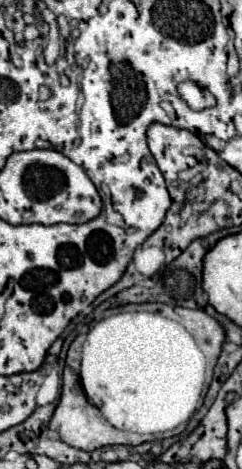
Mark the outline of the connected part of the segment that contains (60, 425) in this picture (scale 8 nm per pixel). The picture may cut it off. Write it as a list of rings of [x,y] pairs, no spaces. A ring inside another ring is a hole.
[[[66,378],[60,402],[58,402],[54,416],[50,420],[50,430],[58,432],[62,442],[66,442],[72,448],[80,448],[80,450],[96,450],[96,448],[110,446],[110,444],[132,444],[132,446],[136,446],[136,444],[154,440],[152,436],[122,432],[122,430],[116,430],[114,426],[110,426],[110,422],[106,422],[106,418],[100,414],[100,410],[88,402],[78,378]]]

